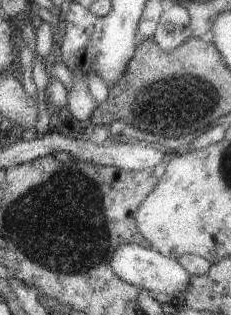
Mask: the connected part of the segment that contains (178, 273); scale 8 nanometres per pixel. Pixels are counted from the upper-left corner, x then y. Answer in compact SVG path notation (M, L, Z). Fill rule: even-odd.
M137 244L118 245L112 255L111 265L122 280L140 286L143 290L149 290L154 295L163 292L174 298L182 299L189 287L191 275L176 258L167 257Z

